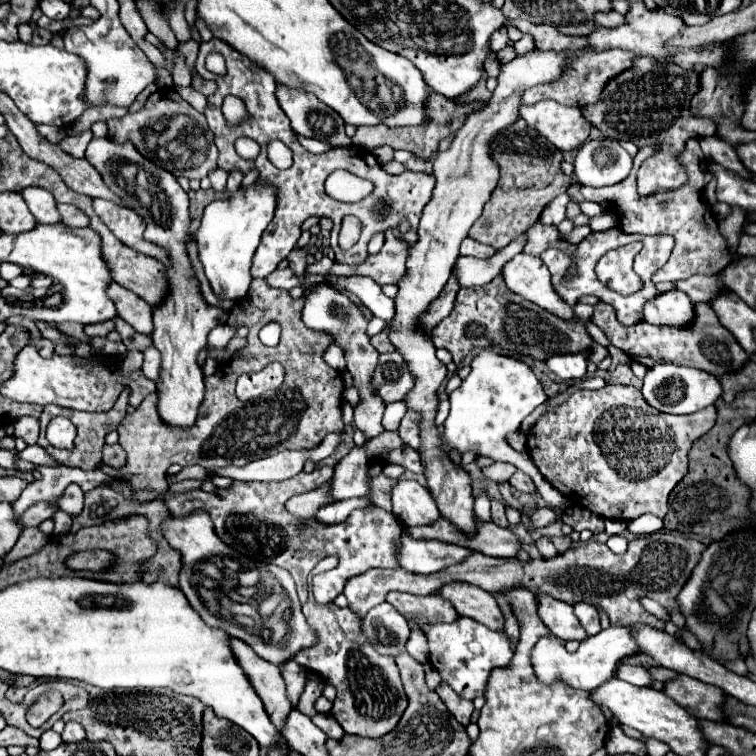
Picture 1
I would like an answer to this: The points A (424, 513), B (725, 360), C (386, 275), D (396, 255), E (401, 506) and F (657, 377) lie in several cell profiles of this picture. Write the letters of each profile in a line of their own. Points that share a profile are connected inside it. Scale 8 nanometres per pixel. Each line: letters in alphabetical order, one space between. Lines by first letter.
A E
B
C D
F

